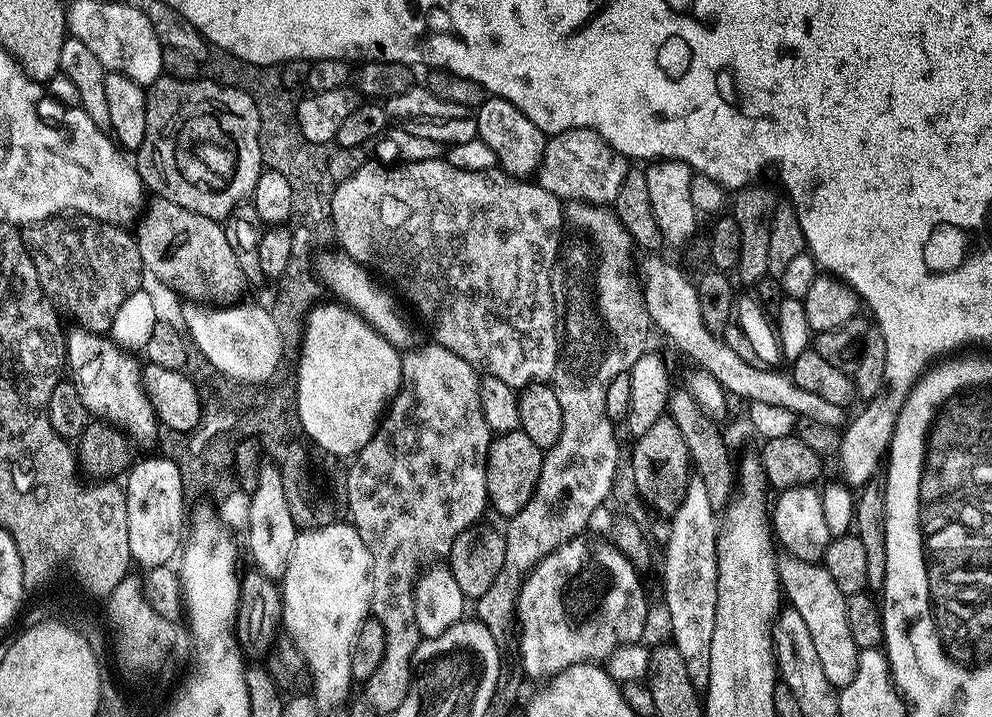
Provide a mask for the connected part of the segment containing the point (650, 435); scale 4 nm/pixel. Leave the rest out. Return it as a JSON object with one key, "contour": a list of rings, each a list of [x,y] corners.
{"contour":[[[665,414],[660,417],[660,420],[658,422],[654,422],[654,426],[650,426],[650,430],[648,430],[646,434],[637,437],[634,444],[636,444],[636,446],[632,450],[632,465],[630,465],[630,471],[632,473],[632,483],[634,485],[635,491],[640,491],[641,498],[644,499],[645,502],[648,503],[654,511],[661,512],[661,514],[664,515],[665,518],[671,517],[672,514],[678,510],[679,504],[683,502],[684,490],[687,487],[690,479],[690,461],[688,458],[688,451],[686,450],[686,442],[683,441],[682,434],[678,431],[678,426],[674,426],[672,417]]]}

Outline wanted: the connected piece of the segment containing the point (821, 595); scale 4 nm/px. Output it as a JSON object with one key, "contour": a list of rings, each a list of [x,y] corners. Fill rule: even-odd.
{"contour":[[[789,555],[788,560],[784,558],[777,559],[776,572],[780,576],[780,588],[788,595],[787,603],[794,610],[798,610],[798,614],[802,614],[802,622],[806,622],[806,630],[810,630],[810,638],[814,642],[814,650],[818,654],[818,662],[822,664],[822,670],[826,674],[829,685],[833,689],[842,690],[857,674],[858,663],[856,664],[856,655],[858,649],[850,634],[850,626],[848,622],[848,613],[850,611],[849,601],[846,599],[845,593],[838,590],[838,586],[827,570],[819,563],[813,562],[808,558]]]}

